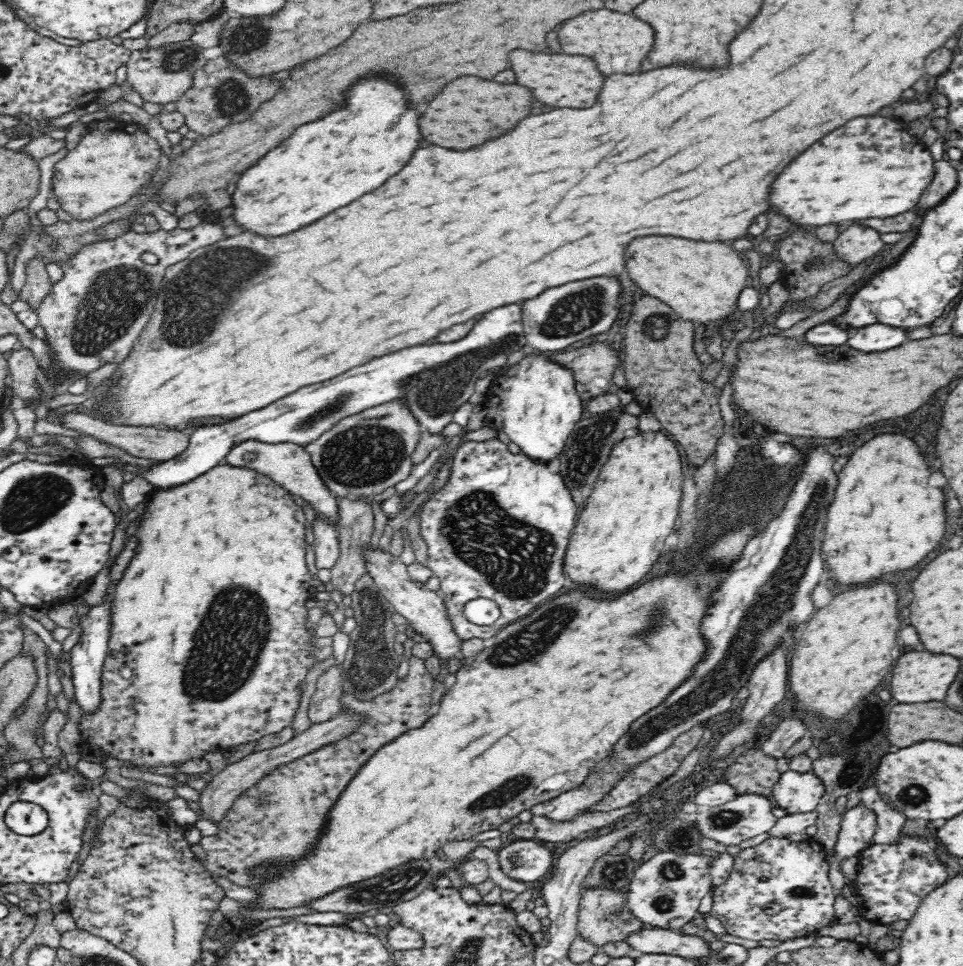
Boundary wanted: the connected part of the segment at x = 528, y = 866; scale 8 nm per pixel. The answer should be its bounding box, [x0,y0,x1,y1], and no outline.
[496,839,555,885]

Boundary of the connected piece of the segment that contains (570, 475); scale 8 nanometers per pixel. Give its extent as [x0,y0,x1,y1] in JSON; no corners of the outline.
[554,410,639,508]

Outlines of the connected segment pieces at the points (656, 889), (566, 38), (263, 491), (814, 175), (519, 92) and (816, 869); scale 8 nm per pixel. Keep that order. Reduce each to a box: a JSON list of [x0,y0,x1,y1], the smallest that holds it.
[[624,851,711,931],[560,7,654,74],[78,463,319,772],[772,116,934,226],[422,76,536,148],[711,836,838,944]]

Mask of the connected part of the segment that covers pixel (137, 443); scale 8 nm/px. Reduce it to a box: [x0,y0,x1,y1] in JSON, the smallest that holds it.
[62,412,190,463]

